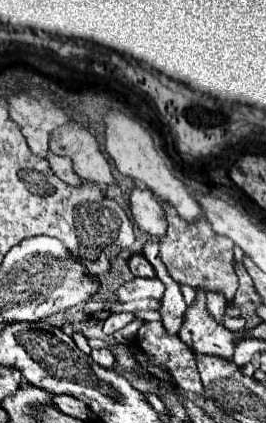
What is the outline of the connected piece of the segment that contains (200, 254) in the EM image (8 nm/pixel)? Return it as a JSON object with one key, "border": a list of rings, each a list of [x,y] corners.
{"border":[[[160,202],[166,220],[168,220],[168,230],[159,239],[159,254],[164,266],[168,268],[170,276],[178,284],[190,284],[196,290],[204,292],[222,292],[228,300],[234,298],[238,290],[238,276],[234,272],[234,254],[232,248],[234,244],[226,236],[218,236],[206,220],[194,220],[194,224],[182,220],[178,212],[174,212],[172,204]]]}

